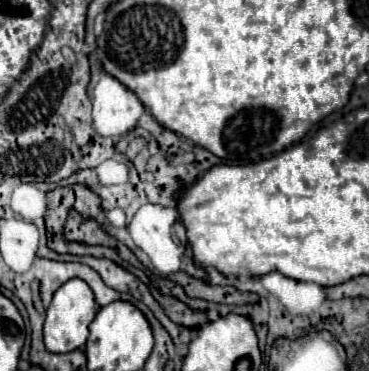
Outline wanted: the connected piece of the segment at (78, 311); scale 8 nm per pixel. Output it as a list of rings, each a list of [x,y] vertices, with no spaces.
[[[71,279],[65,285],[61,285],[53,295],[53,301],[47,309],[45,327],[43,327],[43,339],[45,339],[47,351],[69,353],[83,347],[89,335],[87,327],[93,321],[93,317],[95,317],[95,299],[89,285],[81,279]]]

